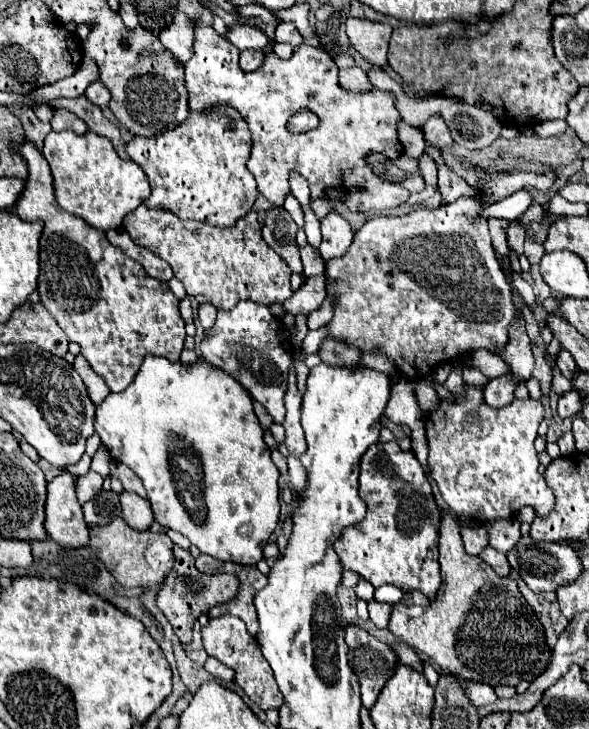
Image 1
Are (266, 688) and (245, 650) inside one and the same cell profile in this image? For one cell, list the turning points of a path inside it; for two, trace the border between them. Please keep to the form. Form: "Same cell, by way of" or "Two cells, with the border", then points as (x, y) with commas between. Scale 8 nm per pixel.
Same cell, by way of (254, 670)

